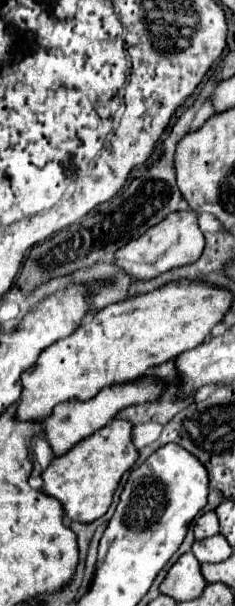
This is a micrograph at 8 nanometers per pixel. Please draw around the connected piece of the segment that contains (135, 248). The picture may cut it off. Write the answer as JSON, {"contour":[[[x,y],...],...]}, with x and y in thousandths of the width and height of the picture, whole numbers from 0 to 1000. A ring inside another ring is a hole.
{"contour":[[[740,350],[715,360],[698,360],[681,370],[647,373],[621,386],[596,393],[545,399],[511,413],[494,413],[477,436],[528,446],[570,462],[647,462],[706,446],[817,436],[851,426],[868,413],[868,389],[843,376],[843,360],[826,350]]]}

